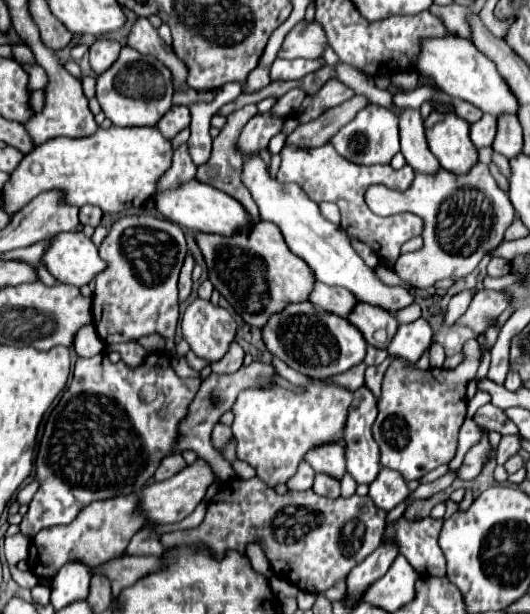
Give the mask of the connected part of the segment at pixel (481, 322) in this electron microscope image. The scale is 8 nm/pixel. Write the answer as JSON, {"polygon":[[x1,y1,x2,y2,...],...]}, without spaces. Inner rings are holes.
{"polygon":[[481,289,473,297,467,313,459,319,459,323,471,325,471,329,475,329,477,333,483,333,489,327,489,323,507,309,507,303,509,299,505,293]]}

